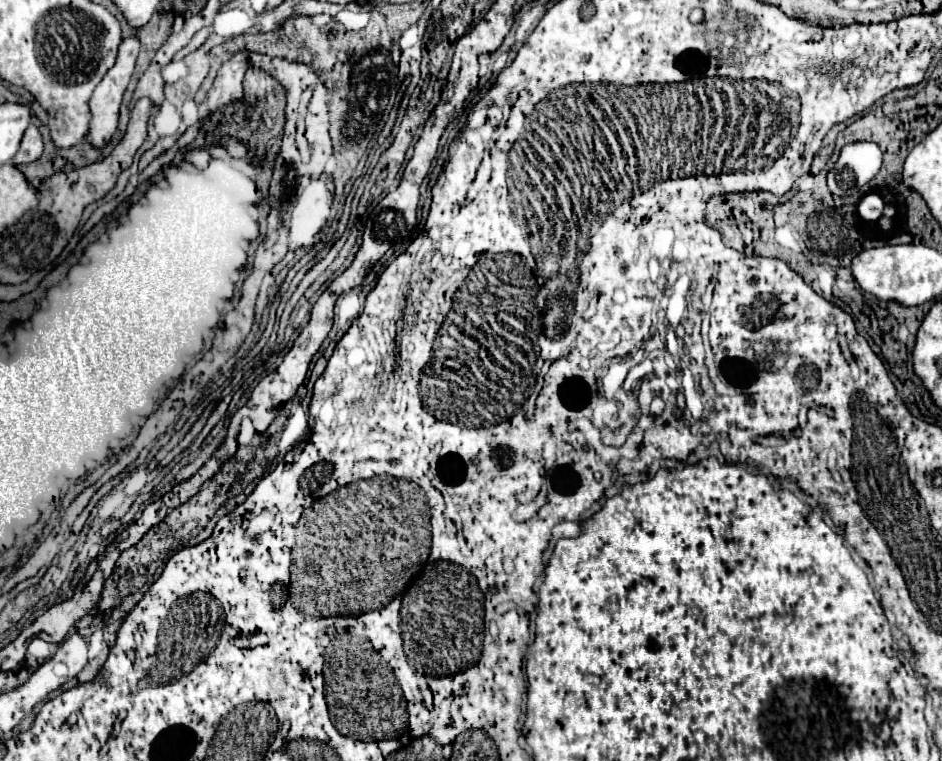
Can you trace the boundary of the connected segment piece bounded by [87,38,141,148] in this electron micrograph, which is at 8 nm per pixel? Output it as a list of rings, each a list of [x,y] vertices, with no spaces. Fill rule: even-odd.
[[[125,38],[119,46],[119,54],[117,54],[117,62],[115,66],[107,72],[107,76],[99,82],[99,86],[95,88],[93,96],[91,96],[91,112],[93,112],[93,120],[91,120],[91,126],[89,126],[89,134],[87,138],[91,140],[93,146],[97,148],[103,148],[109,138],[113,136],[113,132],[117,130],[117,118],[119,118],[119,106],[121,106],[121,98],[123,98],[123,92],[131,80],[131,74],[135,70],[135,60],[139,56],[139,50],[141,50],[141,42],[139,38]]]

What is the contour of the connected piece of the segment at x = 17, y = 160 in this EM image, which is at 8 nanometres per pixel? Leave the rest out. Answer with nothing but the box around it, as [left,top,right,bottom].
[13,126,43,164]

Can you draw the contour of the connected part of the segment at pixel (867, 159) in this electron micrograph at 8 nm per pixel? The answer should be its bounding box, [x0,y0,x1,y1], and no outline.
[827,142,883,196]

